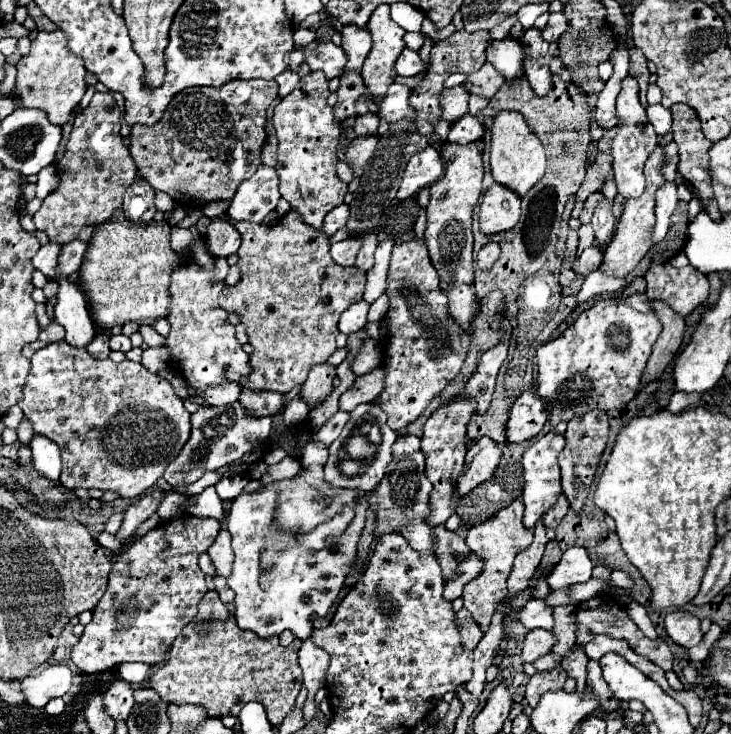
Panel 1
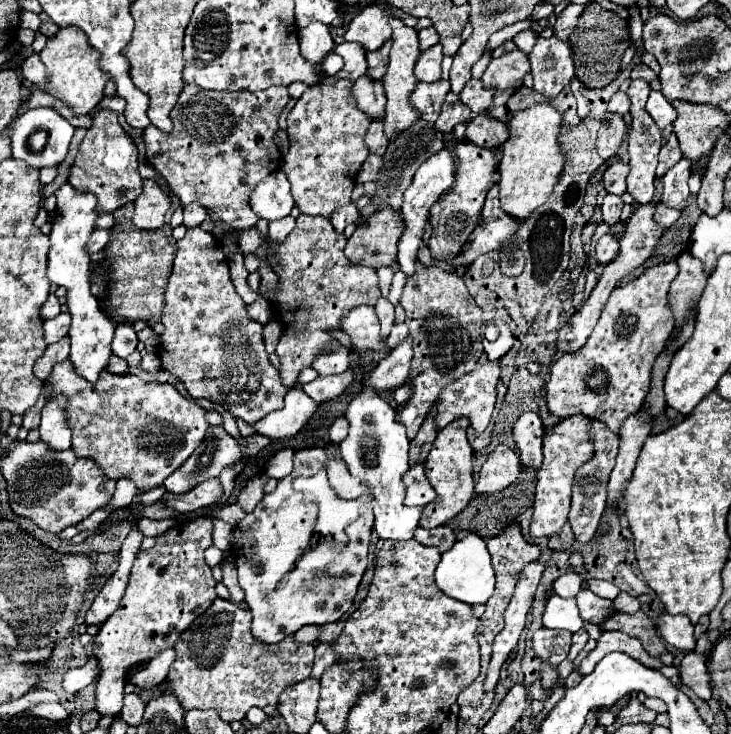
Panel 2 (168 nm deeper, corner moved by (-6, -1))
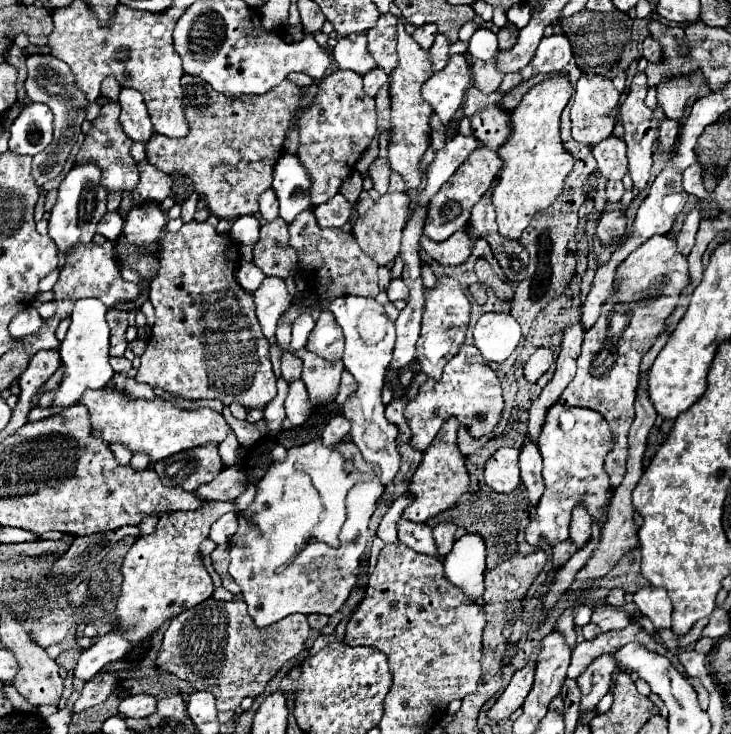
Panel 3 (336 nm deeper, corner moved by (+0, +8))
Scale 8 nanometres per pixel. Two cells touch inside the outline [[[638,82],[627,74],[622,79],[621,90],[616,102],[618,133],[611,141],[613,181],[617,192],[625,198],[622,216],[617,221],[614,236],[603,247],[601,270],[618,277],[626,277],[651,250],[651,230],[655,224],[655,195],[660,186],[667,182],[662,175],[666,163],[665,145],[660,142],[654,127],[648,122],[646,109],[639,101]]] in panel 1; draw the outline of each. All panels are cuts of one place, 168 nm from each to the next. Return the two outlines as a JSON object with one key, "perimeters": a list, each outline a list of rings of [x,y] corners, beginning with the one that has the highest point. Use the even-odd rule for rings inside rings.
{"perimeters":[[[[627,74],[622,79],[621,90],[616,102],[616,115],[618,133],[611,141],[610,155],[612,155],[613,181],[615,181],[617,192],[625,199],[634,199],[644,193],[645,177],[643,168],[650,153],[660,142],[660,137],[656,135],[654,127],[648,122],[646,109],[639,101],[638,82]]],[[[661,142],[654,147],[648,156],[643,173],[645,177],[645,190],[642,195],[634,199],[625,199],[622,216],[617,221],[614,236],[603,247],[603,262],[601,270],[618,277],[626,277],[634,271],[637,264],[651,250],[651,230],[655,224],[655,195],[660,186],[667,182],[662,175],[662,167],[666,163],[665,145]]]]}

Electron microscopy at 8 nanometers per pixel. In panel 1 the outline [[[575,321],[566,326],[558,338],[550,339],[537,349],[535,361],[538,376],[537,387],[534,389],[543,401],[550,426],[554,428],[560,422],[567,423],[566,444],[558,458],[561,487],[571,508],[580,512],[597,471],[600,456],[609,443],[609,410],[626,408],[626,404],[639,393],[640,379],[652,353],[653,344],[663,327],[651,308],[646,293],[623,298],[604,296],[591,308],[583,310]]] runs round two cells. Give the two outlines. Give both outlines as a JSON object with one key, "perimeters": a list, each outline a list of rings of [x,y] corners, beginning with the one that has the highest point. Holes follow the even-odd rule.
{"perimeters":[[[[646,293],[623,298],[604,296],[591,308],[583,310],[575,321],[566,326],[558,338],[541,345],[535,358],[538,376],[537,387],[534,389],[543,401],[552,428],[560,422],[568,423],[570,419],[583,416],[590,410],[599,409],[609,413],[609,410],[615,408],[626,408],[626,404],[639,393],[640,379],[652,353],[653,344],[663,328]]],[[[594,409],[583,416],[570,419],[565,432],[566,444],[560,452],[558,465],[561,468],[561,487],[565,497],[569,500],[571,508],[580,512],[584,507],[585,499],[590,490],[599,465],[601,454],[609,443],[609,413]]]]}

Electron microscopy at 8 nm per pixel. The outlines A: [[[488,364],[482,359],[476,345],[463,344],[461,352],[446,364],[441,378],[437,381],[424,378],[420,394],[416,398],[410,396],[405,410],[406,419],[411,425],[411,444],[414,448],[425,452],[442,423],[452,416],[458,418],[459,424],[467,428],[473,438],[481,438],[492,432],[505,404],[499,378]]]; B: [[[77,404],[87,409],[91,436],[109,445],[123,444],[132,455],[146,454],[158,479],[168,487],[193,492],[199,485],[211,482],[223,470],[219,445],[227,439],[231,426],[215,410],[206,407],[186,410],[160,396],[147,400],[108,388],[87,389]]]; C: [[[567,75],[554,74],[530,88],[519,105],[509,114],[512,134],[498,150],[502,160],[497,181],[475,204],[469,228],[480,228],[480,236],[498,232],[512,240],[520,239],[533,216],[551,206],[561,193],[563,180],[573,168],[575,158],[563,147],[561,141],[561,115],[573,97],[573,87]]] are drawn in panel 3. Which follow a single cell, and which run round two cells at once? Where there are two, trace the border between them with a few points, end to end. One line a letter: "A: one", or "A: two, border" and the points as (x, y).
A: one
B: two, border (219, 444), (210, 441), (201, 445), (195, 445), (177, 451), (152, 465)
C: two, border (492, 188), (490, 201), (496, 222)

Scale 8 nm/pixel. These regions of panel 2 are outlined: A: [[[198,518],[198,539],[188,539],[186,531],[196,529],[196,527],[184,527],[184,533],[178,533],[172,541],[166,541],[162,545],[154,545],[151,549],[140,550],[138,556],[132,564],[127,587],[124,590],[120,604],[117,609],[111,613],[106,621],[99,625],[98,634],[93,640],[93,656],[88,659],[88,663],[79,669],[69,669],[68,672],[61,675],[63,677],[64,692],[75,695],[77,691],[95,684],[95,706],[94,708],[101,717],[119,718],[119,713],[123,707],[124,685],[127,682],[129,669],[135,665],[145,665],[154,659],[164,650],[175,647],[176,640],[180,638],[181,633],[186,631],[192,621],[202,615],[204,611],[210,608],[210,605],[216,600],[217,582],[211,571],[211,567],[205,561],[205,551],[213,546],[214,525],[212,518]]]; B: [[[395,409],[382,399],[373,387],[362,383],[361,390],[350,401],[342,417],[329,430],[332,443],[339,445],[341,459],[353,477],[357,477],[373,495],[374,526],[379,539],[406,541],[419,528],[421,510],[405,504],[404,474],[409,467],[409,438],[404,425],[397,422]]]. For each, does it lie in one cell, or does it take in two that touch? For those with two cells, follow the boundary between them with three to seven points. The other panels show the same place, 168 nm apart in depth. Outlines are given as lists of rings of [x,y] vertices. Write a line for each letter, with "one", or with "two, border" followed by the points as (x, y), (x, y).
A: two, border (94, 655), (100, 668), (100, 673), (95, 683)
B: two, border (342, 416), (347, 420), (348, 431), (339, 443), (340, 445)

